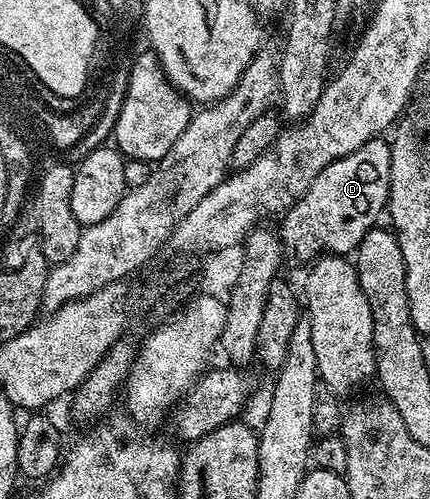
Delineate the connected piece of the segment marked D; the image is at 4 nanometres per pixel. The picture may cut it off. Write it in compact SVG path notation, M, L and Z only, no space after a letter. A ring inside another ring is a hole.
M376 137L353 153L325 165L313 185L282 216L283 228L278 228L279 242L288 256L299 263L310 264L324 251L332 256L350 256L372 227L380 222L390 197L391 144Z

